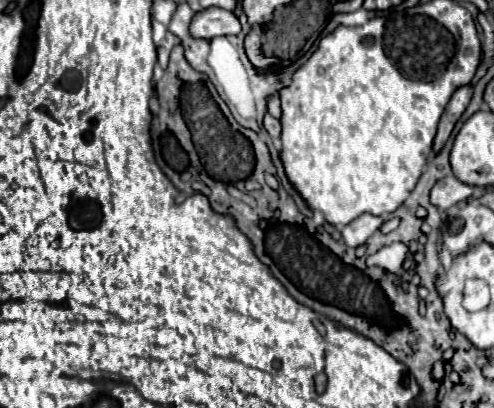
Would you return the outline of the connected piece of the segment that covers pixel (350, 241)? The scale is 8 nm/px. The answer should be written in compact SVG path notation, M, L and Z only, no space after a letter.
M361 214L359 218L355 218L355 222L349 222L347 226L343 226L341 228L341 234L343 234L345 244L349 248L355 248L355 246L365 244L369 240L369 236L379 230L381 224L383 224L383 218L381 216Z

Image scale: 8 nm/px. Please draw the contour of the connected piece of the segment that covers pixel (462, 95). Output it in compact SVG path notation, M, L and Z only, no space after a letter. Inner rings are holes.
M465 84L465 86L461 86L461 88L457 88L455 94L451 96L451 100L449 100L449 104L447 104L447 108L445 108L445 112L443 112L443 116L441 116L441 122L439 122L439 130L437 130L435 146L433 146L435 150L441 150L441 146L447 142L447 138L449 138L455 122L457 122L457 120L461 118L461 114L465 112L471 96L473 96L473 86L471 86L471 84Z

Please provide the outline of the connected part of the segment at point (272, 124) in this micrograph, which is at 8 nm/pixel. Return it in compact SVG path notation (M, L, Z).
M265 114L265 118L263 118L263 126L265 126L265 130L269 132L269 136L271 136L273 140L279 142L279 138L281 138L281 122L275 120L271 114Z

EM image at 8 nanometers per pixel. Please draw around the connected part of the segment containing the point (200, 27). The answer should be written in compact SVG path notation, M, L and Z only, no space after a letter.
M207 8L201 10L193 16L189 32L193 38L203 38L211 40L215 36L229 36L229 34L239 34L241 24L235 18L233 12L223 10L223 8Z

